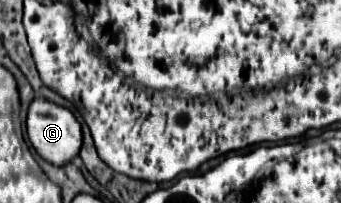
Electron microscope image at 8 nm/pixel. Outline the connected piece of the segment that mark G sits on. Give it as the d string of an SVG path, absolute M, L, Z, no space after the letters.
M34 99L28 109L26 128L29 141L38 151L38 155L56 167L68 165L74 159L74 155L80 153L82 129L80 129L80 123L74 119L74 115L66 107L54 105L46 99Z

